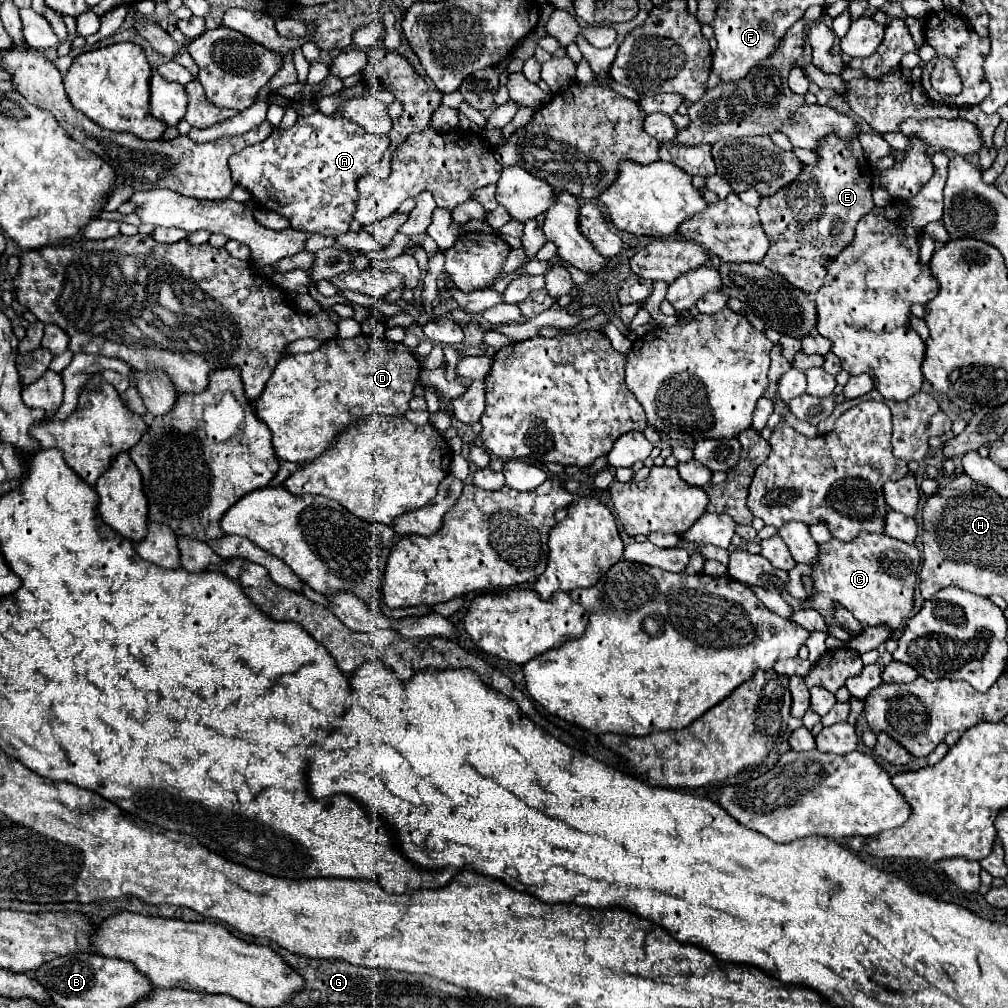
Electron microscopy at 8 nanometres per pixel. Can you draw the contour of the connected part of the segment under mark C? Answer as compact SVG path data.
M862 532L852 542L832 538L820 544L820 562L814 566L816 596L806 602L808 608L816 608L822 616L832 612L832 600L848 608L854 618L864 626L886 624L892 630L902 626L902 620L912 612L914 586L920 568L920 552L914 544L894 540L886 534Z

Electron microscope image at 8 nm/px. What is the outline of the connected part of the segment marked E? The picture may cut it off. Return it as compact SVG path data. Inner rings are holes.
M828 136L816 152L820 154L818 166L806 166L794 182L774 196L762 198L758 206L762 228L770 240L762 264L806 294L818 292L824 284L828 260L850 244L858 220L874 208L872 172L858 140L846 144L836 136Z

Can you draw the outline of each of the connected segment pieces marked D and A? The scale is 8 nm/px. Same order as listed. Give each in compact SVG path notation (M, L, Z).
M360 334L352 340L334 338L314 352L284 356L256 402L256 416L270 428L272 446L280 460L306 464L322 456L336 442L338 434L346 430L346 426L354 426L370 416L404 416L412 390L418 382L420 368L420 362L404 344L368 334Z
M314 112L310 116L300 116L296 124L288 130L274 130L264 142L252 144L230 158L230 170L236 184L248 188L262 210L274 210L286 216L294 230L320 232L324 236L338 236L348 232L352 222L352 212L358 200L358 178L368 174L368 168L378 162L388 148L388 135L366 132L362 126L346 120L340 112L326 116L324 112Z

